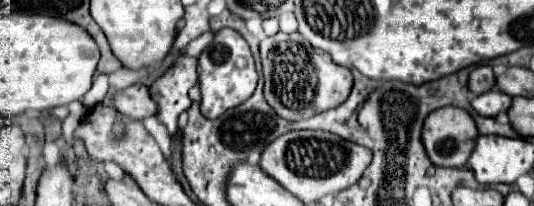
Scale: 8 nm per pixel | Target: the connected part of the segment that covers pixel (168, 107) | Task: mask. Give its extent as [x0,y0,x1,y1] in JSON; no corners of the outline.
[151,55,197,133]

